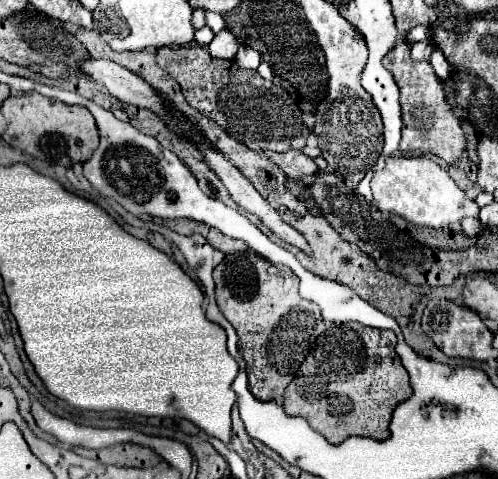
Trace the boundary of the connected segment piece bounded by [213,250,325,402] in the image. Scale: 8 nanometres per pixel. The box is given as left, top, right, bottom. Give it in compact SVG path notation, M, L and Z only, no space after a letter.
M253 250L225 256L213 270L213 278L219 310L239 336L239 352L247 362L251 394L263 402L281 400L287 384L325 330L319 306L299 296L299 278L287 266L275 266L253 254Z

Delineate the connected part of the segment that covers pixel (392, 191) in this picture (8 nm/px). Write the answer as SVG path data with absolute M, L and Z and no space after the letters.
M389 156L385 170L377 172L371 180L373 198L379 202L379 210L393 212L417 226L445 228L466 217L478 217L480 207L465 196L465 192L451 180L451 176L431 158L405 158Z

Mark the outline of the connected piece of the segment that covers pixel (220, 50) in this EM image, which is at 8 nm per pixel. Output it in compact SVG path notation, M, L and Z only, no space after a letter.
M229 30L219 32L213 38L213 42L209 44L209 52L211 52L213 58L229 58L231 60L231 58L235 58L237 48L239 48L239 42Z

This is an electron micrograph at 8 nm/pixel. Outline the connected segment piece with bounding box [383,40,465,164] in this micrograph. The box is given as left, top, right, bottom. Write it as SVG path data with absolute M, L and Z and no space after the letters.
M401 40L385 58L383 66L393 74L395 84L399 86L399 102L401 102L401 120L403 120L403 132L401 132L401 152L421 150L431 152L445 162L453 164L463 152L465 152L465 136L461 130L461 122L451 112L443 86L439 78L435 76L431 64L427 62L413 62L409 56L409 46L405 40Z

